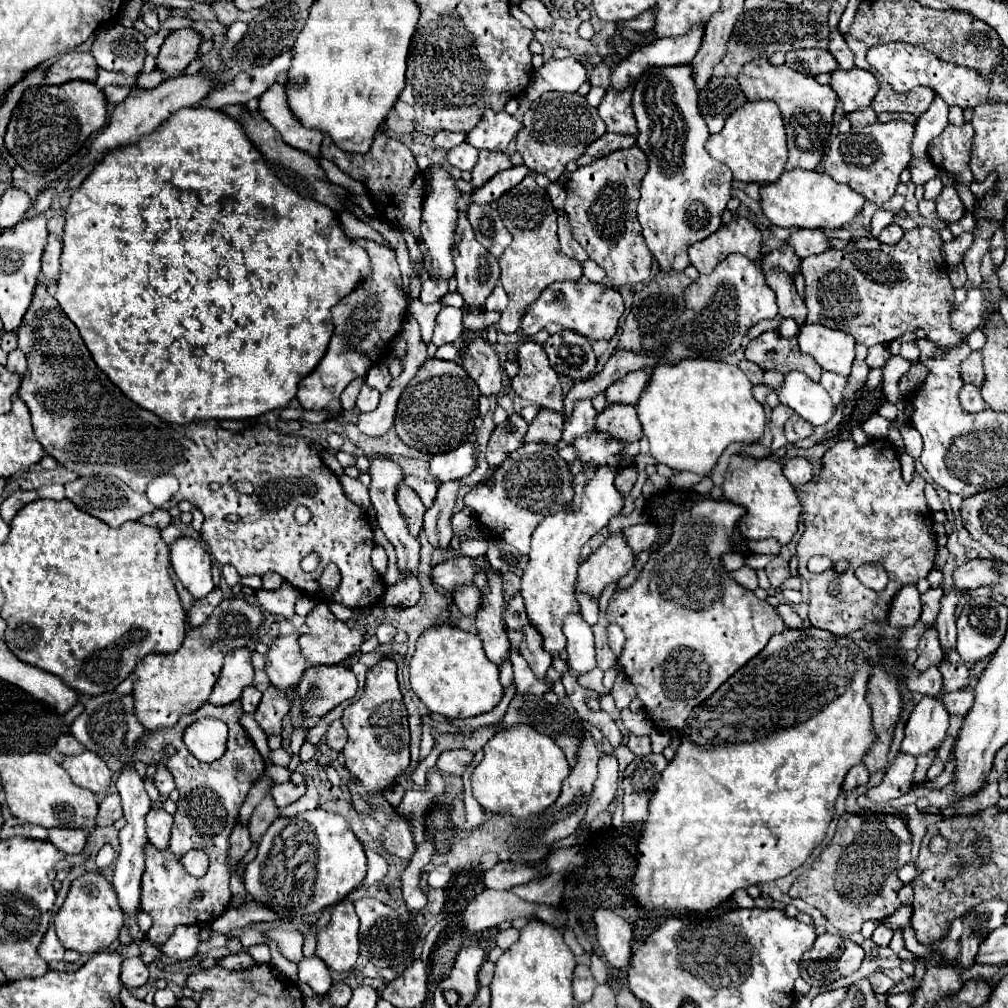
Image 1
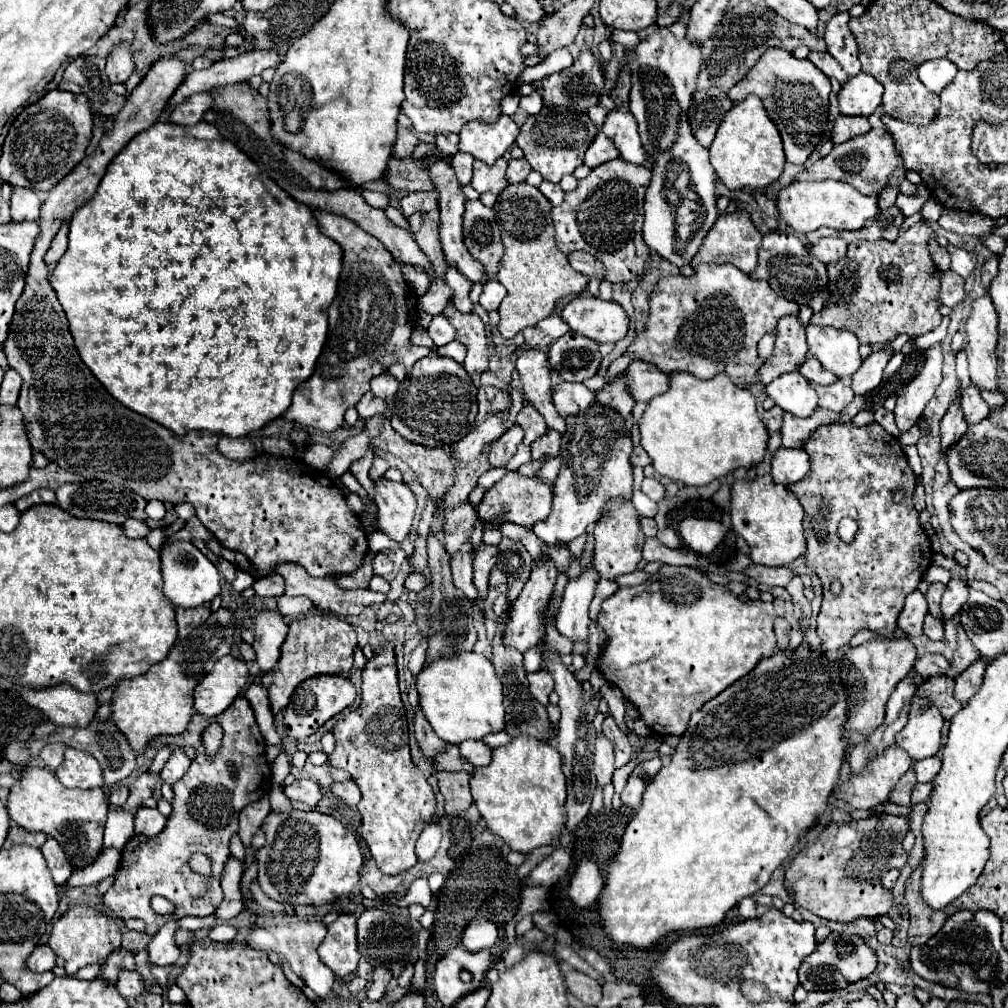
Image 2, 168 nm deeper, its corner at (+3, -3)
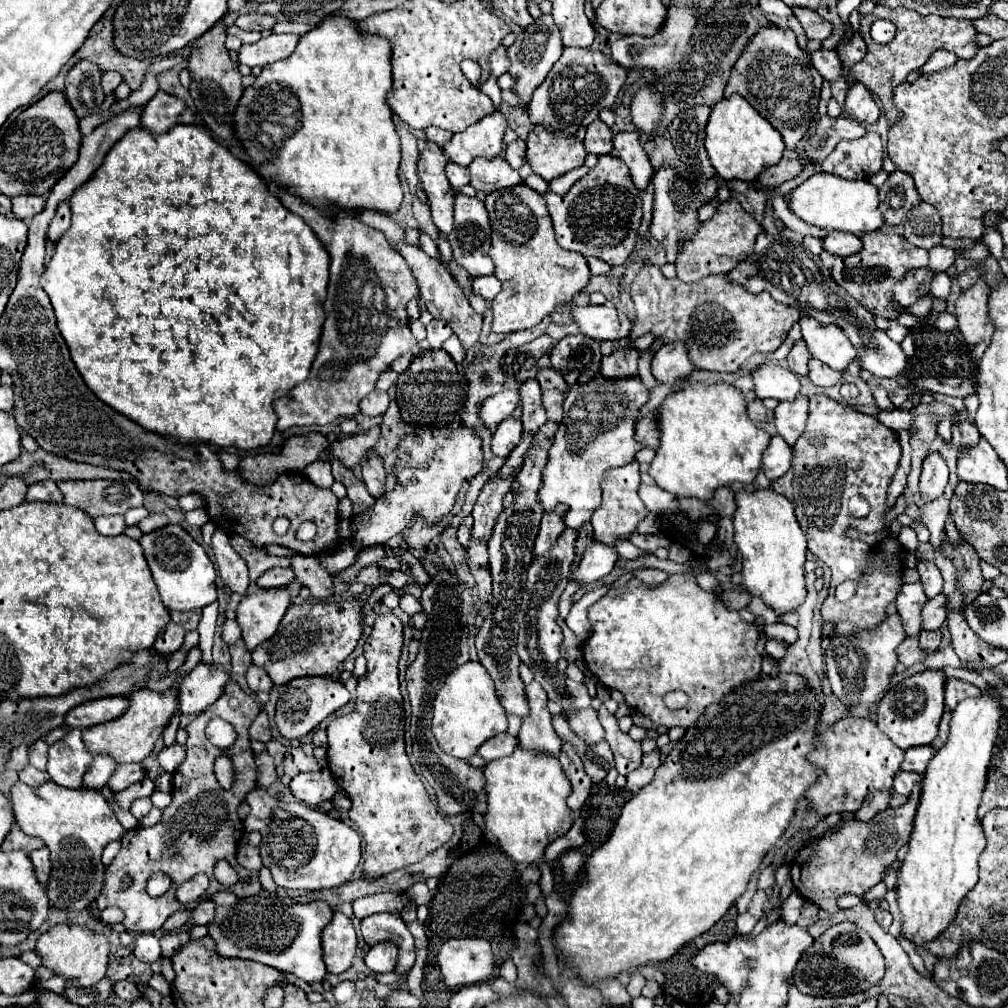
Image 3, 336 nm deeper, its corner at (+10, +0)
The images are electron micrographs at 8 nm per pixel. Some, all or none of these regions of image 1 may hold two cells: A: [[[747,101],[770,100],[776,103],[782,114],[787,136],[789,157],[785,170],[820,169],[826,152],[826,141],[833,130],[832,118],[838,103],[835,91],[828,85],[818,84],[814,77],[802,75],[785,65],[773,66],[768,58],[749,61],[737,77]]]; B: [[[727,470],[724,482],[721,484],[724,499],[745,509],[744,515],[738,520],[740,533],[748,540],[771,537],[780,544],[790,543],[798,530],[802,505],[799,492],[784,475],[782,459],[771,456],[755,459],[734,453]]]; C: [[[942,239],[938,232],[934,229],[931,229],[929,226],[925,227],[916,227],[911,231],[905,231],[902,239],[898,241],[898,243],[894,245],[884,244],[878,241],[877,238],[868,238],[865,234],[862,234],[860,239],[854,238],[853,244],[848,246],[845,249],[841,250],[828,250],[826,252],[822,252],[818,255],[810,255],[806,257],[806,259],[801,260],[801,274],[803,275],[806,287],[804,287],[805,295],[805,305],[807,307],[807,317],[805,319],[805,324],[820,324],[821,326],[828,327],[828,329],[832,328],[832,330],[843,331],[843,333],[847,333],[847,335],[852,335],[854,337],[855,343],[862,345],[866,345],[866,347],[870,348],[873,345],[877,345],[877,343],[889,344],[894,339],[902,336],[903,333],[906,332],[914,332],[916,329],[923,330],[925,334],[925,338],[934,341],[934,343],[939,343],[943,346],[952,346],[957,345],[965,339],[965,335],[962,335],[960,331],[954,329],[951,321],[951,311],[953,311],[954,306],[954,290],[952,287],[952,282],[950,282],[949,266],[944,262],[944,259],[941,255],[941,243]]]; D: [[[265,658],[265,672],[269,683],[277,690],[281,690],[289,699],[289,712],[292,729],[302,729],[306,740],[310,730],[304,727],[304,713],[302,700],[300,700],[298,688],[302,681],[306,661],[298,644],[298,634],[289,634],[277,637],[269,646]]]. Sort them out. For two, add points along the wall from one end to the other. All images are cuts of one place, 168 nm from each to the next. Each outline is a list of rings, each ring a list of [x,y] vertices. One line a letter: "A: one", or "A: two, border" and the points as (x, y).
A: one
B: one
C: one
D: one

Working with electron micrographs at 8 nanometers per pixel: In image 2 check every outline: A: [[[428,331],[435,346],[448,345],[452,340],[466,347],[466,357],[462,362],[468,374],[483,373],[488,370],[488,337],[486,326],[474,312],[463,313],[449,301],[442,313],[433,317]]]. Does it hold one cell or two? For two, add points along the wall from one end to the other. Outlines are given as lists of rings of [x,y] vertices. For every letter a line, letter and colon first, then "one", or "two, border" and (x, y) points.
A: two, border (442, 313), (453, 326), (455, 339)

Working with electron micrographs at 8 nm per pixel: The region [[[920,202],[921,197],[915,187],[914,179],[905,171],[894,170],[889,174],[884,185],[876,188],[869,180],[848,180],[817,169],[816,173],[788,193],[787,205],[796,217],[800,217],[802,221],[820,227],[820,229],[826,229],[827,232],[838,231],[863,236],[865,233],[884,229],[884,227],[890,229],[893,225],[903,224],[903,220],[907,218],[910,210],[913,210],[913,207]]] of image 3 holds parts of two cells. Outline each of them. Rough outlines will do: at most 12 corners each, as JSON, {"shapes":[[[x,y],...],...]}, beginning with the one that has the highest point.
{"shapes":[[[817,169],[788,193],[827,232],[884,229],[879,188]],[[909,173],[879,188],[884,227],[903,224],[921,197]]]}

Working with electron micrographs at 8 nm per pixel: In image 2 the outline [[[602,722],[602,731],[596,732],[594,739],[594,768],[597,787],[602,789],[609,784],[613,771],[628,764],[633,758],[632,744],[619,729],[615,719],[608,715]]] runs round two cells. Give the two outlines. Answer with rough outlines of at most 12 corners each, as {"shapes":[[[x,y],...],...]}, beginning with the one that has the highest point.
{"shapes":[[[608,715],[602,732],[614,749],[614,764],[621,768],[633,758],[632,744]],[[602,731],[593,750],[597,787],[609,784],[616,770],[614,749]]]}

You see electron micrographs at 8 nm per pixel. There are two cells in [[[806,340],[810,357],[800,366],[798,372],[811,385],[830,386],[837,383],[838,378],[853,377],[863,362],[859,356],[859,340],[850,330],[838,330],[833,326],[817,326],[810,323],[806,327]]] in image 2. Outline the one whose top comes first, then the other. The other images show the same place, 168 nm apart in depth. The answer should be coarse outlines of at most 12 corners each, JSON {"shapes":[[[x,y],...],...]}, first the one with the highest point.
{"shapes":[[[806,327],[810,355],[838,378],[863,362],[850,330]],[[810,355],[798,372],[811,385],[830,386],[838,376]]]}

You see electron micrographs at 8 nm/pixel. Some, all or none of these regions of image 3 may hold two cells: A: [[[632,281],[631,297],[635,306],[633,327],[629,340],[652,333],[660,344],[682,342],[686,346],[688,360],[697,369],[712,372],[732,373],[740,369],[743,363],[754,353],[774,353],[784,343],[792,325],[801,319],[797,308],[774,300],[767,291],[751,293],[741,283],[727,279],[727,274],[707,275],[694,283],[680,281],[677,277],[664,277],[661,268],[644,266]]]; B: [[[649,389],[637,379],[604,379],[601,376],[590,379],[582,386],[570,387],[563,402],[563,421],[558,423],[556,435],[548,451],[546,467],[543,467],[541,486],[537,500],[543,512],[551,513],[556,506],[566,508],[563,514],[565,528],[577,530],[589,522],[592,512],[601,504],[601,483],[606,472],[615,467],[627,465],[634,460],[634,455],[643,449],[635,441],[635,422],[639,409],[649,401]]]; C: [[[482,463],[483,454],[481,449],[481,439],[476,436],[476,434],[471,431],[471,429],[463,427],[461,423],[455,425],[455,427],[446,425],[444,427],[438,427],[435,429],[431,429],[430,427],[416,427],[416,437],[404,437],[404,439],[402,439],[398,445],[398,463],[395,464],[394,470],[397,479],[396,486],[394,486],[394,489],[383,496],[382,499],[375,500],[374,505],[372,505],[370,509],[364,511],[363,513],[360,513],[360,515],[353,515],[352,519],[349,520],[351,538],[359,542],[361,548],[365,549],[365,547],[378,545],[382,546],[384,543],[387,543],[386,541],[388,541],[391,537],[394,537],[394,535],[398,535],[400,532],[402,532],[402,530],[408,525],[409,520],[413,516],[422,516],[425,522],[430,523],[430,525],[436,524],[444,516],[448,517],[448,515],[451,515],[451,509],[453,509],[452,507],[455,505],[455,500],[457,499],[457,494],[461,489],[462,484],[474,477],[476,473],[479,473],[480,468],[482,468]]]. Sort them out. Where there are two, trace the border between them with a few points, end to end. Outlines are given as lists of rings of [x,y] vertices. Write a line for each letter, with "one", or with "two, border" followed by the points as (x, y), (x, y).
A: one
B: one
C: one

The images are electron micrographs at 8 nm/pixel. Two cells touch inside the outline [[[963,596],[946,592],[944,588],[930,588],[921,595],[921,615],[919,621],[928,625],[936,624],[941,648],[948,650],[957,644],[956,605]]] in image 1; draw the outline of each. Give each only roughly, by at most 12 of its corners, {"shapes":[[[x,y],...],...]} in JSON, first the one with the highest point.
{"shapes":[[[930,588],[921,595],[924,625],[935,623],[944,588]],[[945,591],[935,624],[941,648],[957,644],[956,605],[963,596]]]}

